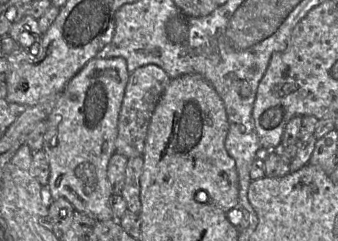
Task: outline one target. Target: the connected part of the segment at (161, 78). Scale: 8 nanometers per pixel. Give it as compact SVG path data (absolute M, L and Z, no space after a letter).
M154 64L139 67L129 74L129 80L119 113L115 153L124 155L127 159L142 156L151 117L170 80L171 78L168 74Z

